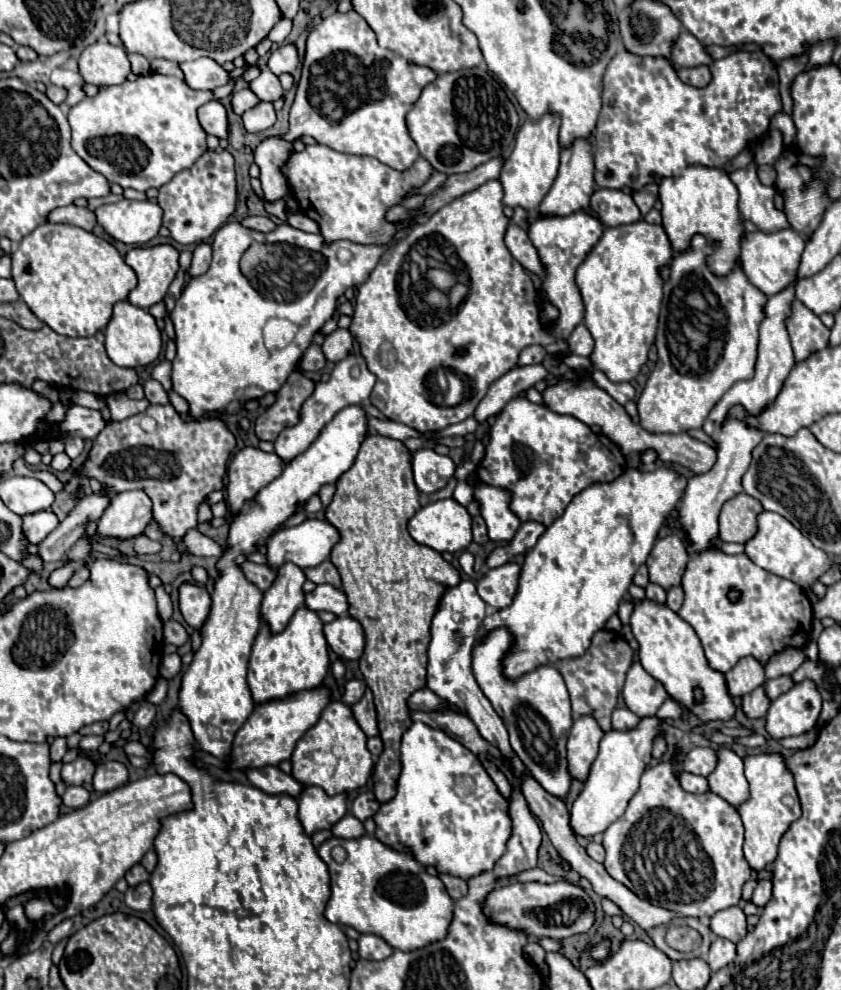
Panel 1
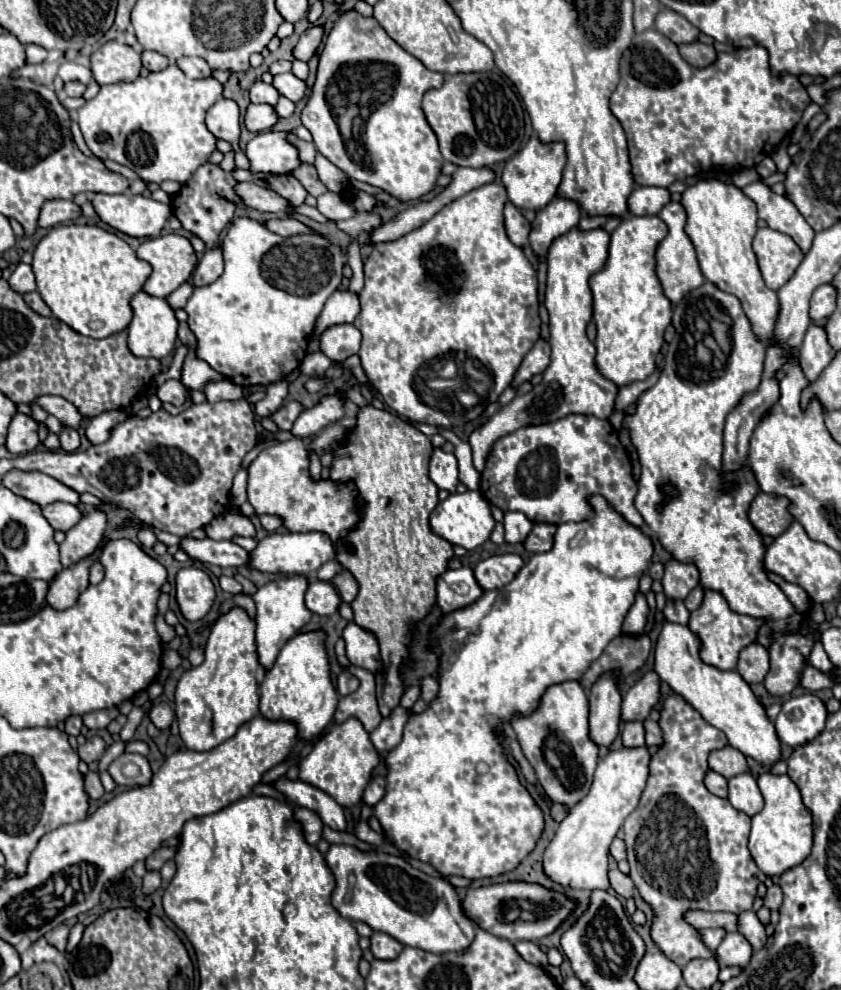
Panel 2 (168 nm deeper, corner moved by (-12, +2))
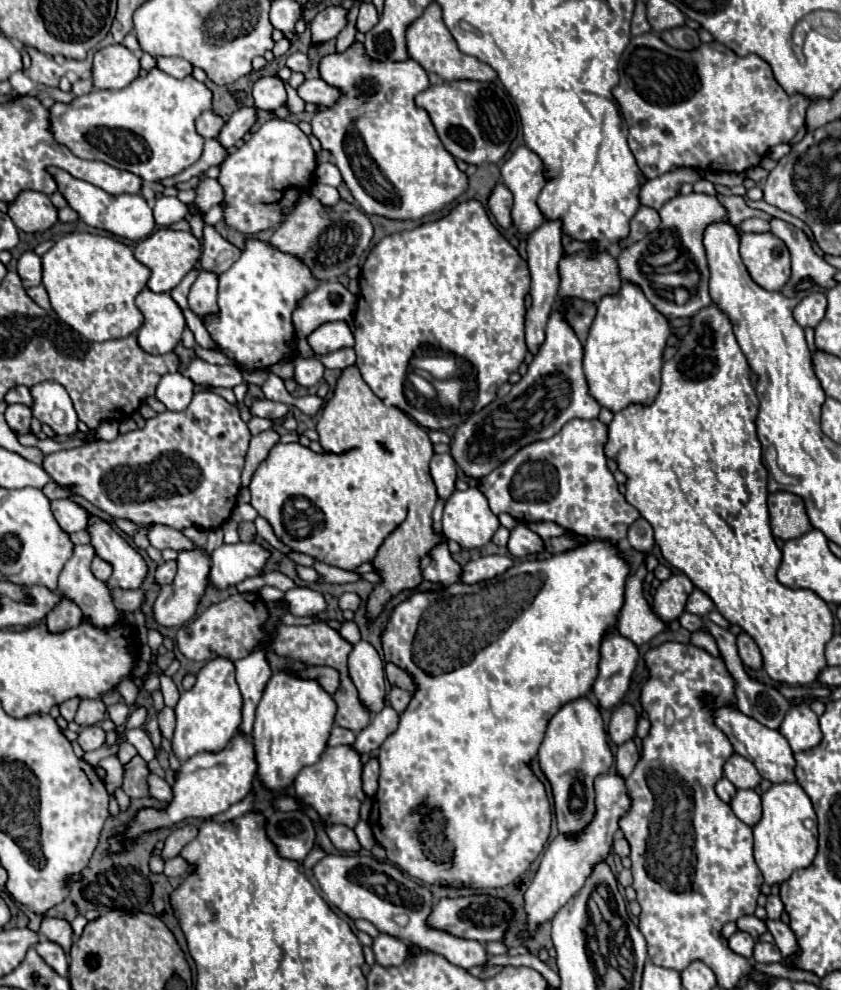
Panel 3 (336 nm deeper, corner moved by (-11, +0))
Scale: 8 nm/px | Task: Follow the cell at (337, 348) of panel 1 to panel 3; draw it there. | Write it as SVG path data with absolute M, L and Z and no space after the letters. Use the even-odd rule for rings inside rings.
M333 321L333 323L321 325L321 329L315 329L313 333L309 333L307 341L317 355L329 355L337 349L355 345L353 333L345 321Z

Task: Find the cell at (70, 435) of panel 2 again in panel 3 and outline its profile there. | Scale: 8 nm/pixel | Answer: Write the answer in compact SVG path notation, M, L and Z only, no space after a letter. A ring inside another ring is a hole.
M43 381L31 387L31 411L41 423L49 425L57 435L71 435L77 431L77 413L71 397L57 381Z

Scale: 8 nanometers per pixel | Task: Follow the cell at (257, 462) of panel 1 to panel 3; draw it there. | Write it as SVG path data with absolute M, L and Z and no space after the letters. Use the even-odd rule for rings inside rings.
M365 441L349 453L315 453L301 443L277 443L269 457L259 465L251 479L251 505L267 519L283 545L291 551L311 555L315 561L339 567L357 569L371 561L385 537L405 521L417 471L413 467L413 453L387 451L379 441Z

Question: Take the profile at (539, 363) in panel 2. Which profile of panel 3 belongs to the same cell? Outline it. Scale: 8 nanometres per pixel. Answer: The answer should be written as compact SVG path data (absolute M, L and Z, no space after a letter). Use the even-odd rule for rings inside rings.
M545 221L527 239L527 263L529 263L529 271L531 271L531 299L533 301L525 315L525 339L527 339L527 347L531 353L535 353L545 339L545 325L547 325L549 313L553 309L553 303L557 299L557 291L559 291L561 255L563 255L563 251L561 251L561 223Z

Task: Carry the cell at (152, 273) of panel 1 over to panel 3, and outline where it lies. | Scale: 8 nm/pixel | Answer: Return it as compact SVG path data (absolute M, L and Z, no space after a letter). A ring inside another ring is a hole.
M157 229L147 239L139 241L135 247L135 259L149 267L151 279L147 287L155 293L167 293L181 283L181 279L195 267L201 255L199 239L189 231L175 231L175 229Z

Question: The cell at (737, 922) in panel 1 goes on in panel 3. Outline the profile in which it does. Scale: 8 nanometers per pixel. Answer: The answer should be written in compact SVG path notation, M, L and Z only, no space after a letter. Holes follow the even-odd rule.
M757 941L755 949L753 949L753 959L755 959L757 963L779 963L779 961L783 961L783 955L781 955L781 951L777 949L777 945Z

